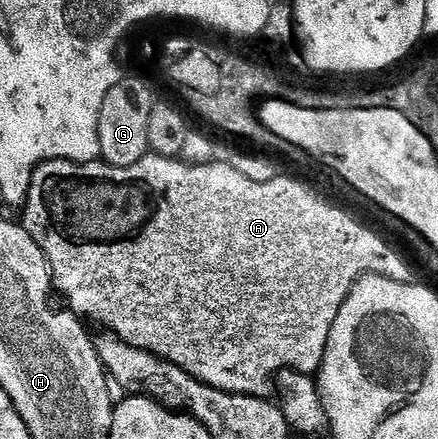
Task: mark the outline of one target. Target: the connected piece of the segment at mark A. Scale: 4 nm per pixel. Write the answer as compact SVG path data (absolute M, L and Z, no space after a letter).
M178 158L158 163L162 165L150 163L113 168L105 162L77 164L71 160L47 160L46 163L38 165L32 174L26 202L21 209L23 212L20 223L28 230L28 234L32 234L32 238L41 248L47 250L55 248L58 251L58 260L56 256L50 261L50 270L57 283L59 280L62 284L74 284L78 276L82 279L78 287L72 287L70 292L74 299L85 301L84 304L88 308L98 300L98 316L102 319L103 329L113 332L126 344L156 354L162 360L180 366L180 370L184 370L209 388L221 392L235 392L241 396L269 397L272 392L272 381L277 373L285 368L309 374L315 371L316 349L330 333L330 328L336 322L336 314L356 280L362 279L367 274L373 274L386 276L390 281L401 284L417 283L418 278L414 276L413 270L406 269L405 262L384 241L378 239L376 233L369 232L362 224L357 224L346 213L349 211L333 203L325 204L316 193L309 192L300 181L293 180L286 174L280 174L270 182L252 182L228 164L187 164Z

